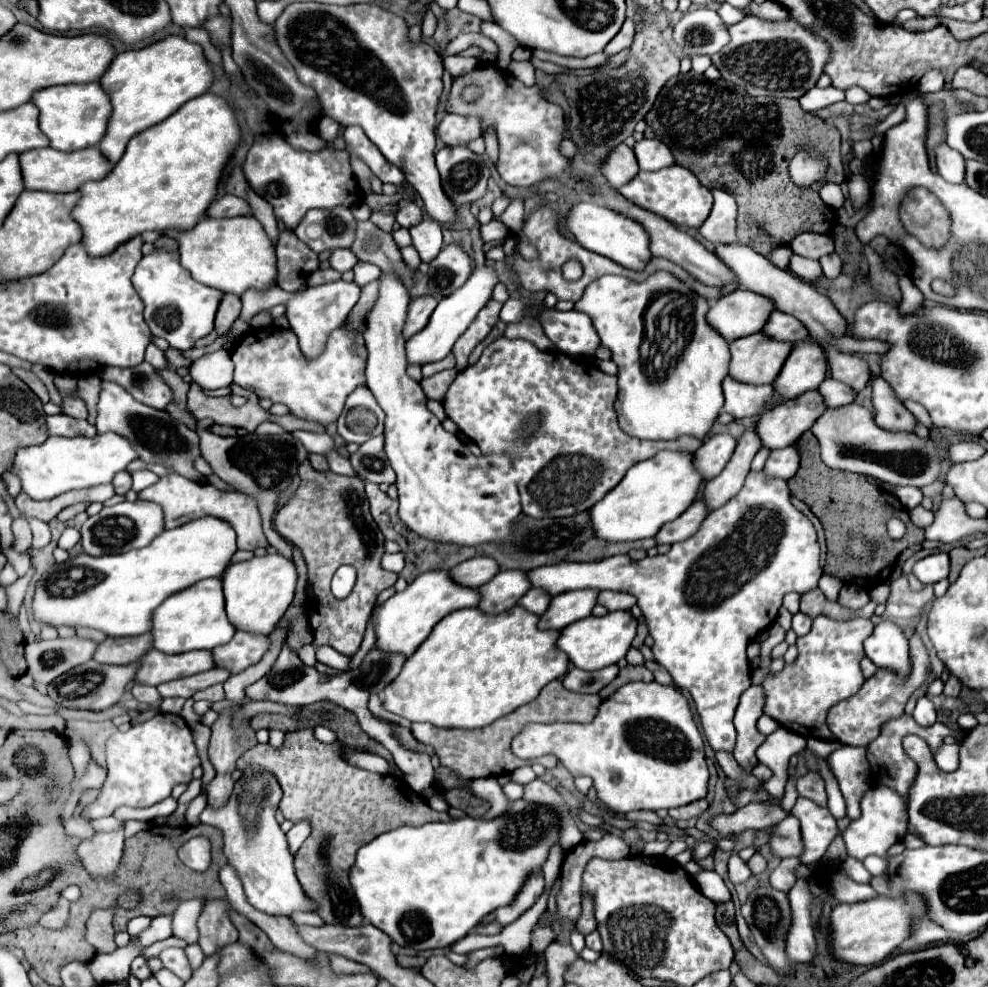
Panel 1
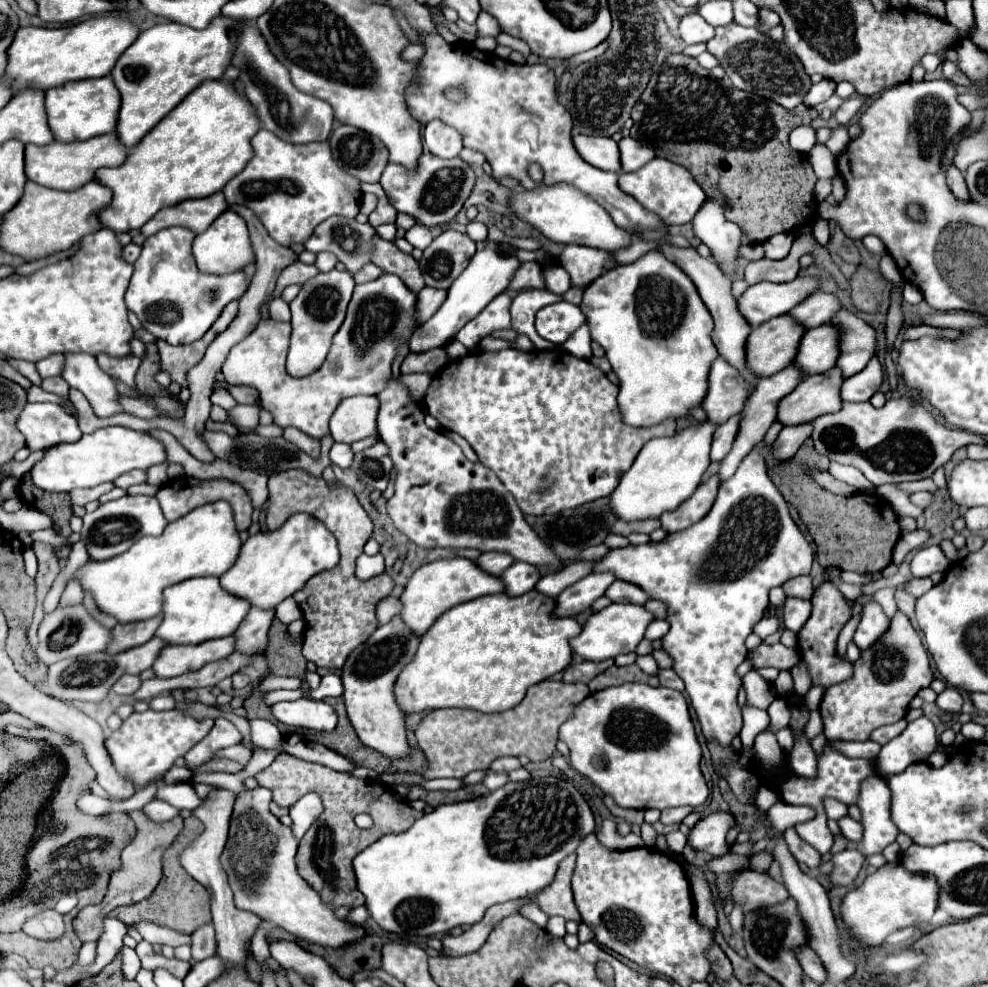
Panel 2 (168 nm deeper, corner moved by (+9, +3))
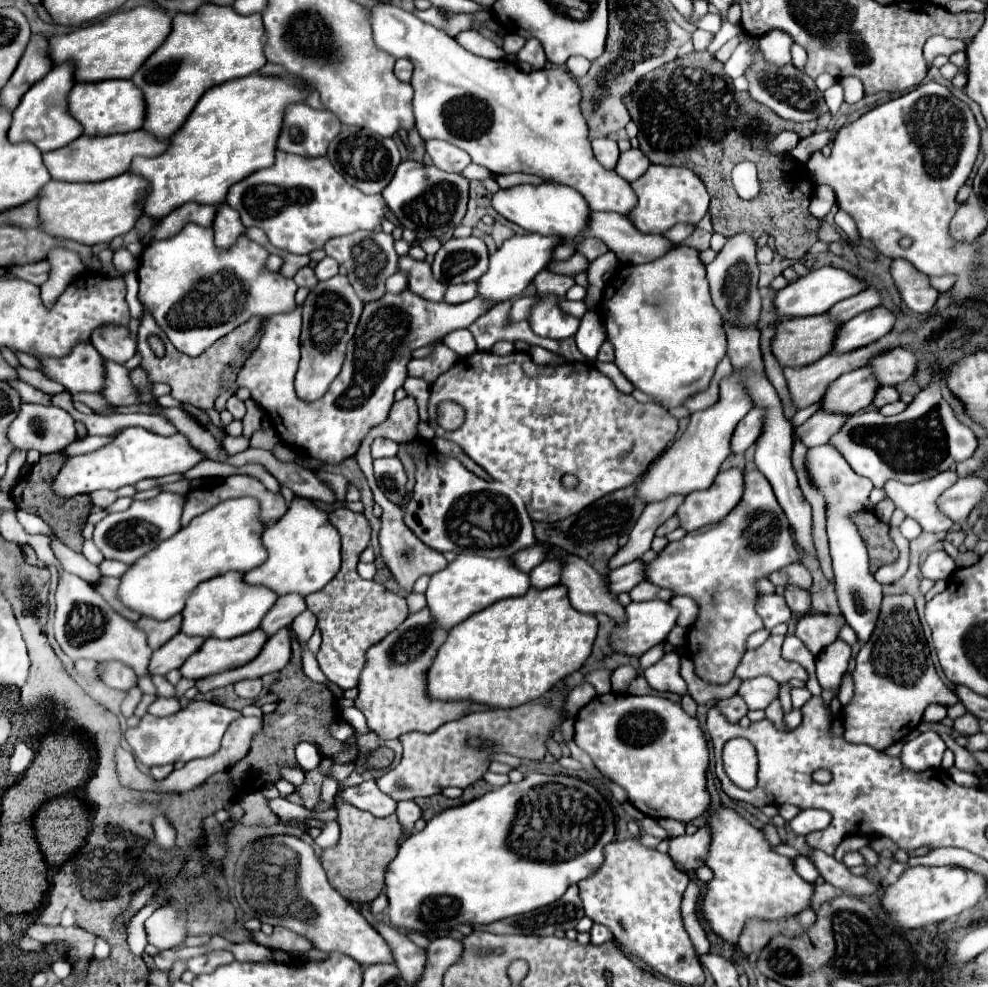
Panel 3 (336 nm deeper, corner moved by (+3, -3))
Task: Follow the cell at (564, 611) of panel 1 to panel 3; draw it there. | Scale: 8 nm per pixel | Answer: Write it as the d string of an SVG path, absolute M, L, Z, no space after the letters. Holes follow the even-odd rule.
M634 560L626 566L620 566L616 570L612 570L608 576L606 576L606 584L608 584L608 590L610 594L620 594L620 592L630 592L638 582L644 580L644 564Z

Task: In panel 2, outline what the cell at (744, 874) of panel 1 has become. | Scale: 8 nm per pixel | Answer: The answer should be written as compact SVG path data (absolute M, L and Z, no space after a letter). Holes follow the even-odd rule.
M744 870L738 874L732 896L734 902L742 906L744 914L766 906L776 906L790 898L784 884L768 878L768 874L760 874L754 870Z

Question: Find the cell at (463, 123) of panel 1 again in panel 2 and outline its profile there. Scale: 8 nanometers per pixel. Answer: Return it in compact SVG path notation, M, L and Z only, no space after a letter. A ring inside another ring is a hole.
M430 122L424 128L424 144L438 158L454 158L462 150L460 136L444 122Z

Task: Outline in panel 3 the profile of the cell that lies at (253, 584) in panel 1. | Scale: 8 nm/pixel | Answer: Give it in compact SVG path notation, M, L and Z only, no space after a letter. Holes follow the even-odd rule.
M294 498L290 510L262 534L262 544L268 552L268 560L246 572L246 584L258 584L270 588L278 596L300 594L308 596L322 590L340 568L340 536L330 524L328 514L318 510L308 498Z

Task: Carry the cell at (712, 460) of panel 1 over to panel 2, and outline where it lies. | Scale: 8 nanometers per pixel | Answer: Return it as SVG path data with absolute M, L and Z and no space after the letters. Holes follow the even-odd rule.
M740 414L732 416L730 420L726 420L724 424L718 426L718 430L714 432L714 440L712 440L712 452L710 458L714 462L720 462L732 448L736 436L738 436L738 428L740 428Z

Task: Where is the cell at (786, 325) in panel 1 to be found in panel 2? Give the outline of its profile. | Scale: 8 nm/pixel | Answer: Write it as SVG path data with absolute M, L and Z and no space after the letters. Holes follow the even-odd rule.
M818 290L818 294L812 294L812 298L806 298L800 306L796 306L796 310L790 310L790 314L798 322L804 322L806 328L814 328L832 320L840 308L842 308L842 302L834 294L826 294Z

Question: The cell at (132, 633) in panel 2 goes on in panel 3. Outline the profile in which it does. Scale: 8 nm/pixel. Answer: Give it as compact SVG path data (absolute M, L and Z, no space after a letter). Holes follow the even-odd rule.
M176 614L164 622L158 622L158 620L152 620L152 618L140 618L138 622L138 628L142 628L148 636L148 644L152 650L160 648L162 644L166 644L172 636L176 636L180 632L180 624L182 624L182 616Z

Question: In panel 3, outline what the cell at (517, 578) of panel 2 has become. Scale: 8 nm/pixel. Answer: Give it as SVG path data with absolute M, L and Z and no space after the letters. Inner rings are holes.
M546 560L542 564L538 564L538 568L534 568L530 572L530 586L536 590L544 590L550 588L552 584L560 582L560 562L558 560Z

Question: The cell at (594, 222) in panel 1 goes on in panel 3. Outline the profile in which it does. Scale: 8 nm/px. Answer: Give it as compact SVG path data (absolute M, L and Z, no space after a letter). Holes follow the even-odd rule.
M524 184L508 190L498 190L492 196L492 206L506 220L518 224L528 232L542 234L542 236L558 236L564 240L582 234L582 230L586 230L588 216L590 216L590 206L586 204L586 198L574 188L562 184L540 184L540 186Z

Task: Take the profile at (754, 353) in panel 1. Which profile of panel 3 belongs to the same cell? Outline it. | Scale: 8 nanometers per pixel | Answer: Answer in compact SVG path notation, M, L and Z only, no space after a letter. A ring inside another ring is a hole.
M826 314L808 316L808 318L790 318L776 324L776 332L772 338L772 354L782 368L808 366L832 350L832 340L836 336L840 324L834 324Z

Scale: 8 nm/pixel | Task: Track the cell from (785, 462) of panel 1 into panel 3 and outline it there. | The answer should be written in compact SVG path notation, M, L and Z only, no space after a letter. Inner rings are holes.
M818 412L810 416L802 426L796 428L796 436L806 448L814 448L820 444L826 444L832 434L838 432L838 428L844 424L844 414L830 414L830 412Z

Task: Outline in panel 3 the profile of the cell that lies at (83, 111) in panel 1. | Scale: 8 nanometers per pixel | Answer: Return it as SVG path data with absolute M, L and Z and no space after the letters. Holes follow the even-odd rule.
M106 80L106 82L84 82L76 84L68 94L68 112L84 128L82 134L92 138L104 134L122 134L138 130L144 118L142 92L130 80Z

